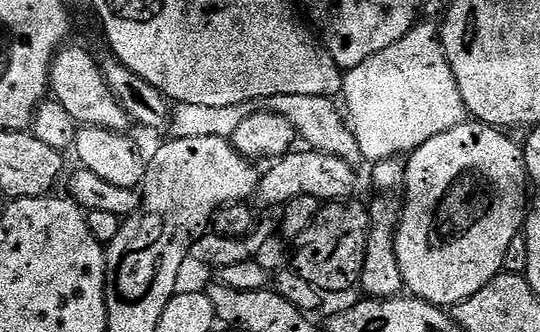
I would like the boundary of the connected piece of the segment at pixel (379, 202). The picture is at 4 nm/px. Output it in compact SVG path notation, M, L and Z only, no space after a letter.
M397 157L384 159L371 168L372 183L380 192L377 193L376 200L368 207L368 216L372 218L372 228L366 245L366 261L362 265L358 287L359 290L364 290L365 296L374 299L394 299L405 290L402 269L398 265L398 253L396 252L396 229L400 226L402 200L406 195L405 166L405 160Z

